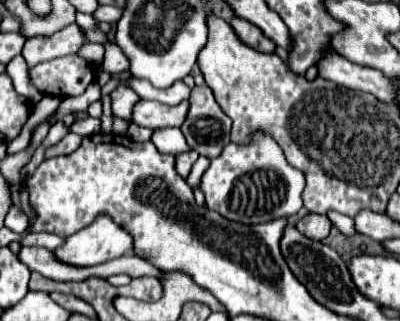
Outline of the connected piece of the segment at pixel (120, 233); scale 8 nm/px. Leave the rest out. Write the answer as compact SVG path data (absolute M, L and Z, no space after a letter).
M98 215L92 225L70 235L54 255L70 265L100 265L128 253L132 243L132 235L110 215Z

